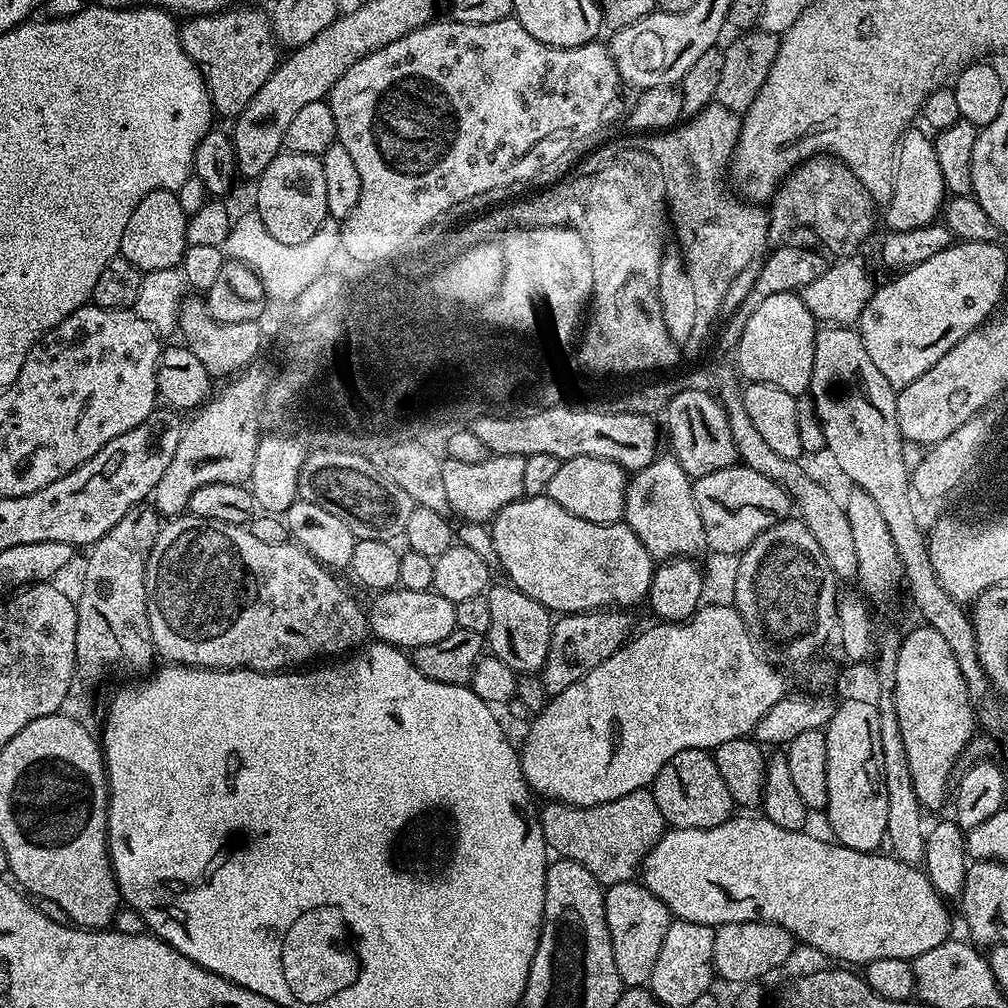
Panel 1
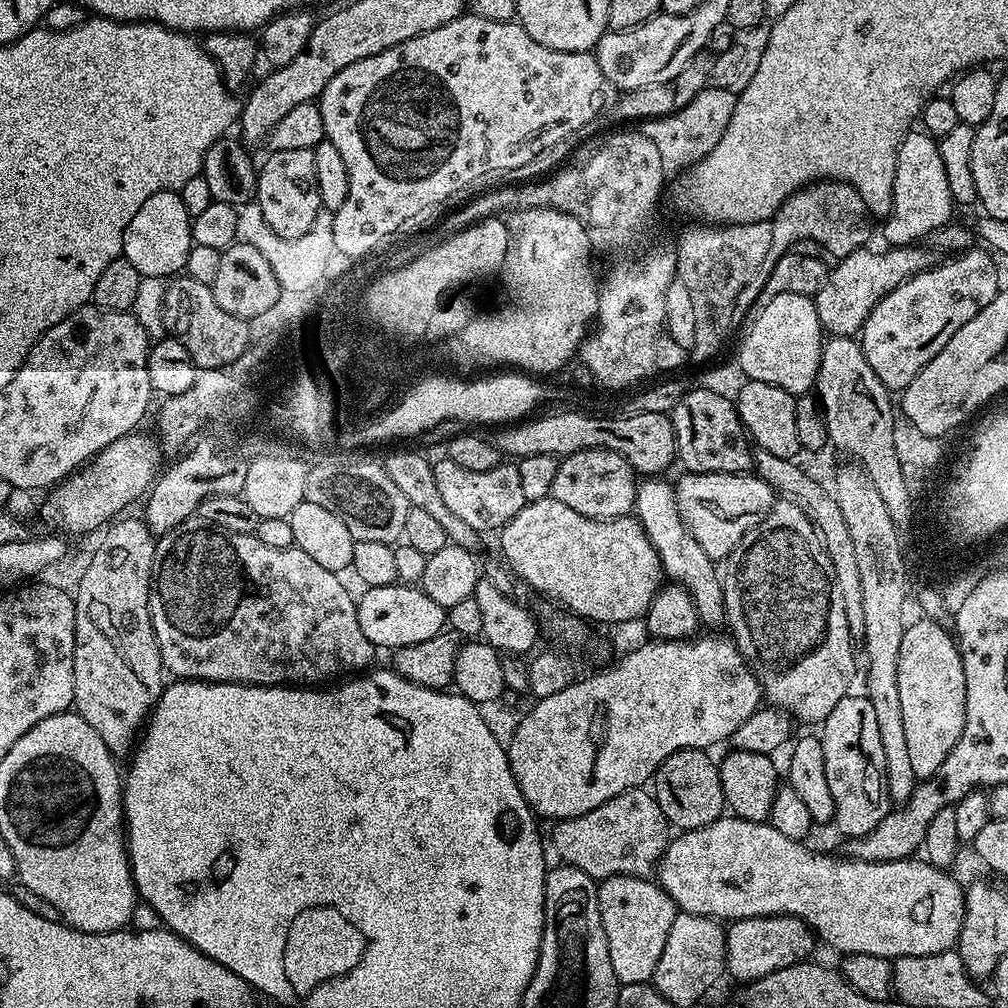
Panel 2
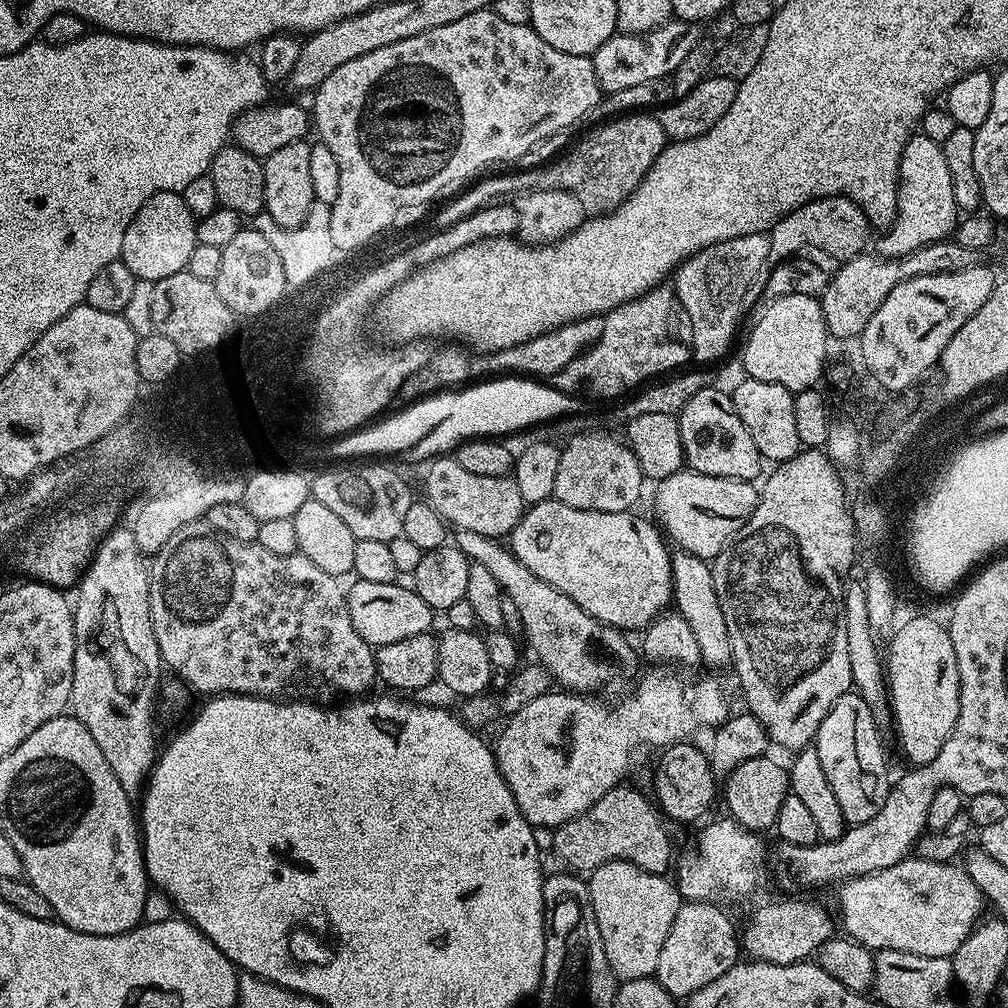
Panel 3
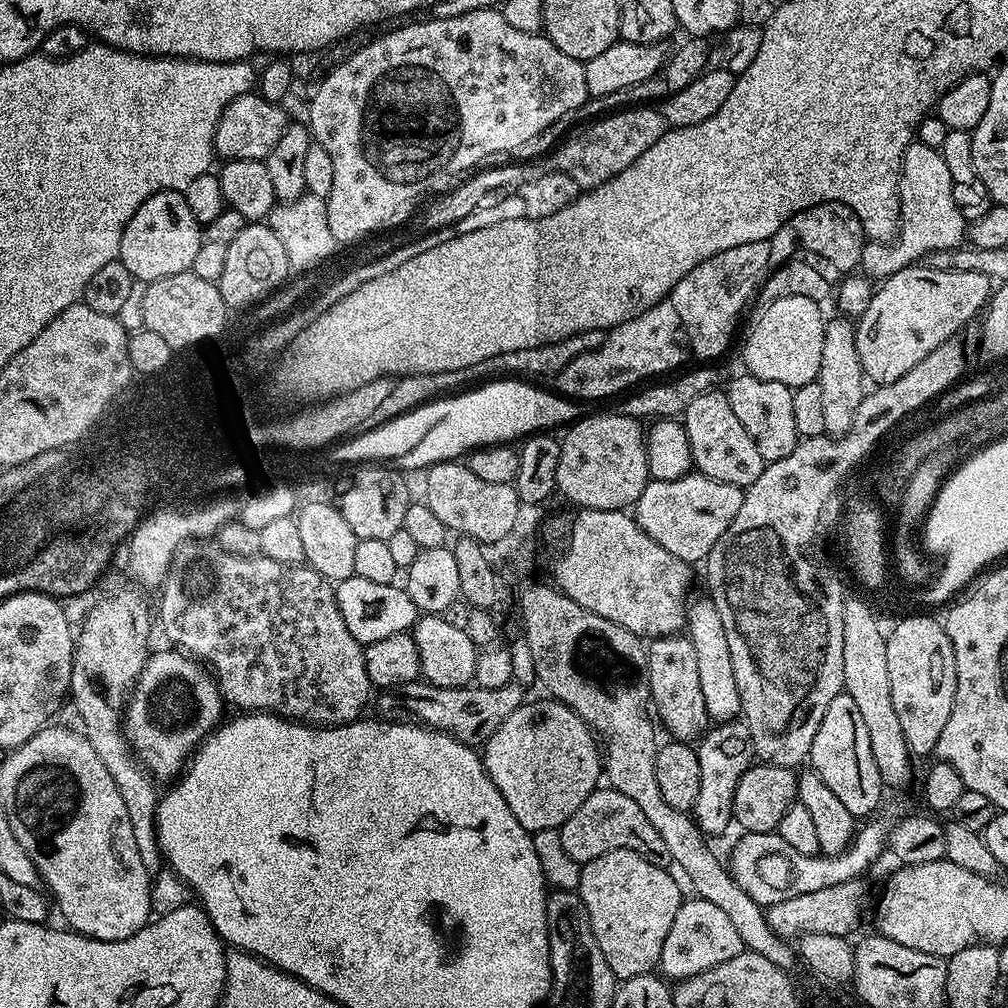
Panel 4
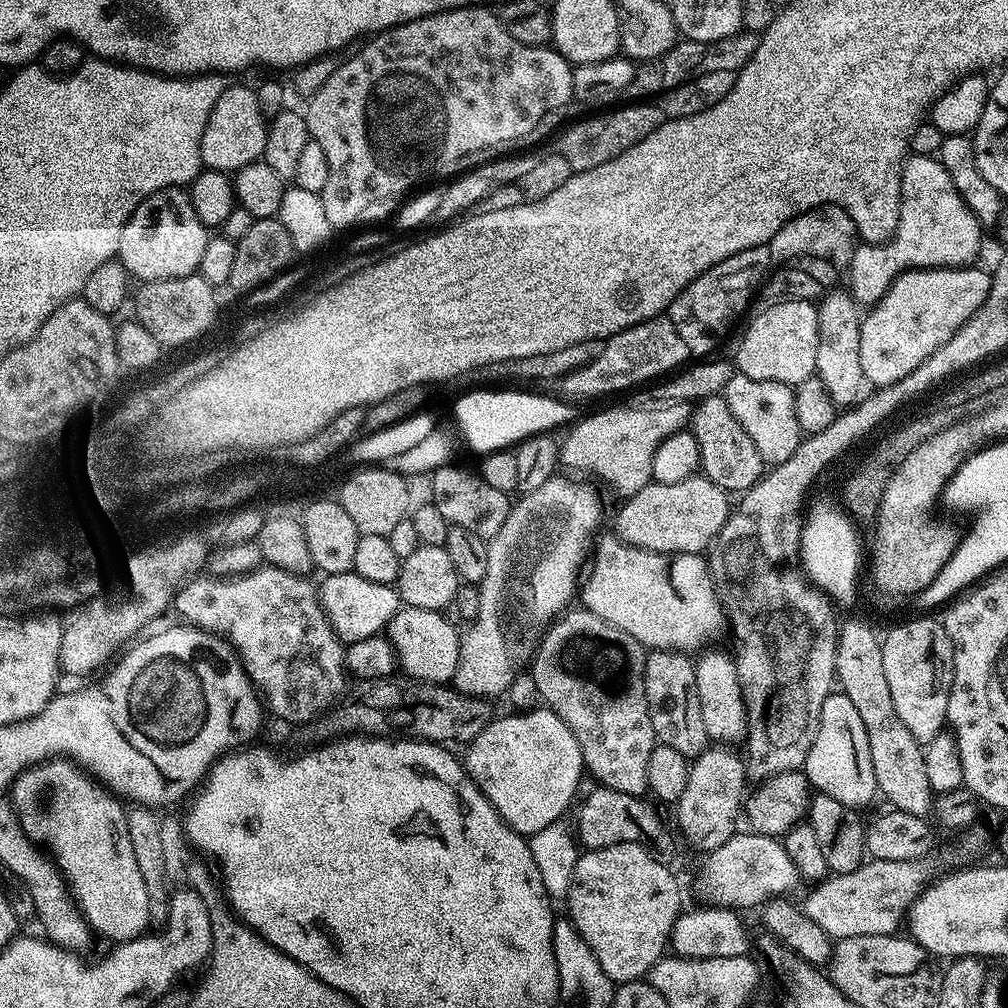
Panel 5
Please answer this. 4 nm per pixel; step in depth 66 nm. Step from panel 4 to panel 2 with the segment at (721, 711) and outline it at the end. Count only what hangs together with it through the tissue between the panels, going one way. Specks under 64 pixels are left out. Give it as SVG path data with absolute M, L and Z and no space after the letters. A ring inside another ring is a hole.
M664 478L641 479L636 485L634 516L639 520L646 538L650 538L667 579L682 585L690 594L690 598L694 598L694 606L701 625L723 625L724 586L717 561L712 560L710 554L702 550L702 546L698 546L694 534L690 534L690 530L682 522L675 487L671 483L667 484Z

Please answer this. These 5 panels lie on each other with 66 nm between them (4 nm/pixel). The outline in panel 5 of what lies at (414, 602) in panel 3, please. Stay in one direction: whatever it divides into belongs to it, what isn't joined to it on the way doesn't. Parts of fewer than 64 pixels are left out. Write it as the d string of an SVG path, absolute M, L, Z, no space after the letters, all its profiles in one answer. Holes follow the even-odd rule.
M354 571L325 575L324 581L319 581L320 604L328 613L328 620L336 629L340 639L353 644L362 638L381 635L387 629L388 624L394 618L394 614L402 601L400 593L391 584L379 584L378 582L366 582Z

